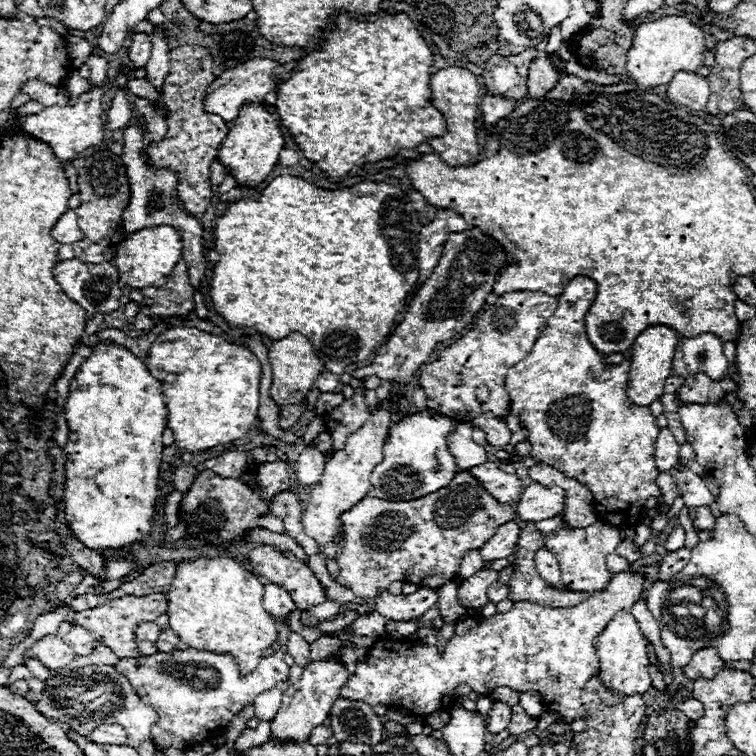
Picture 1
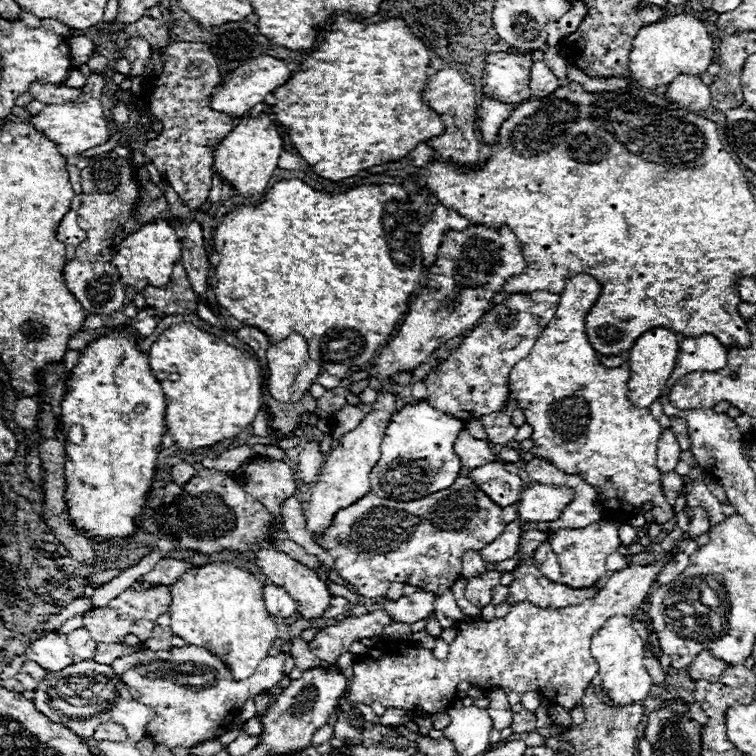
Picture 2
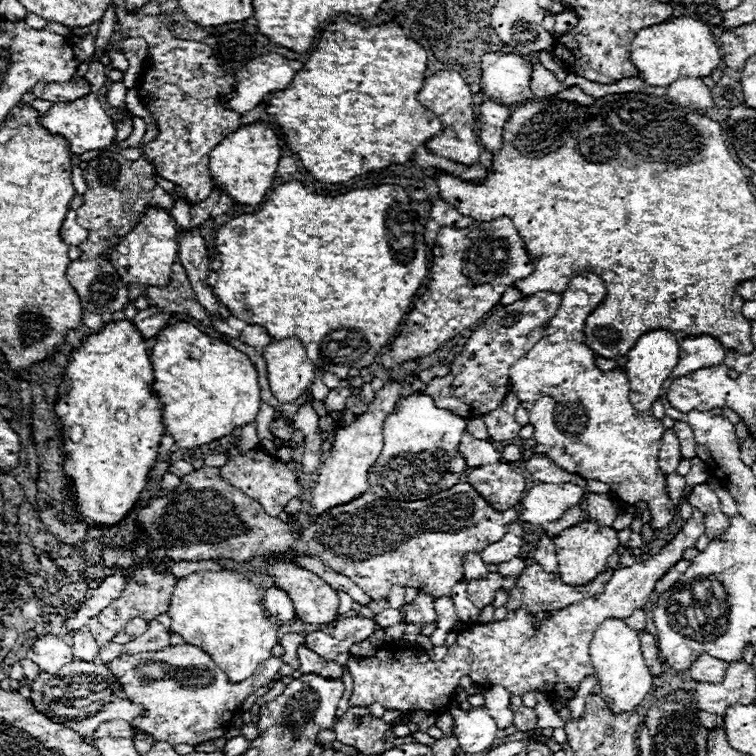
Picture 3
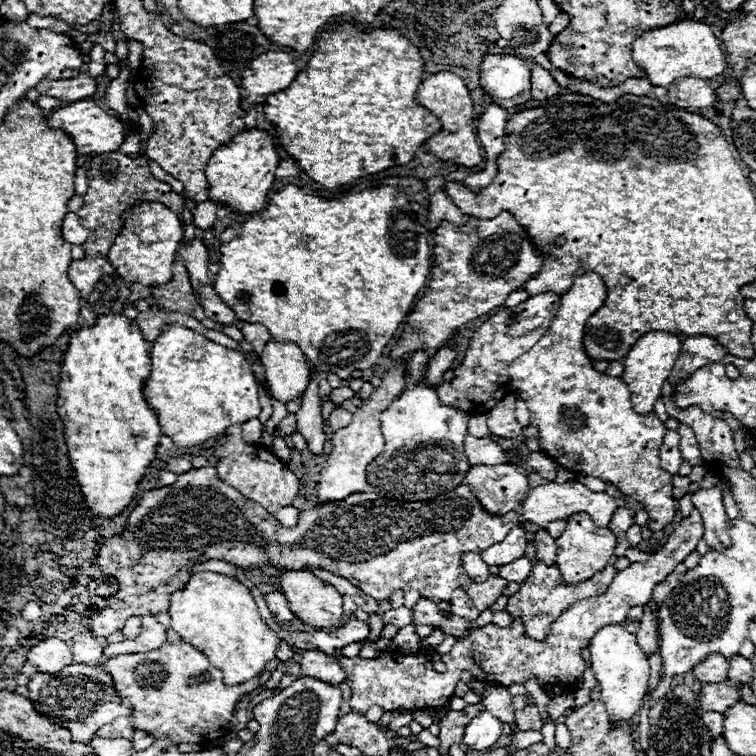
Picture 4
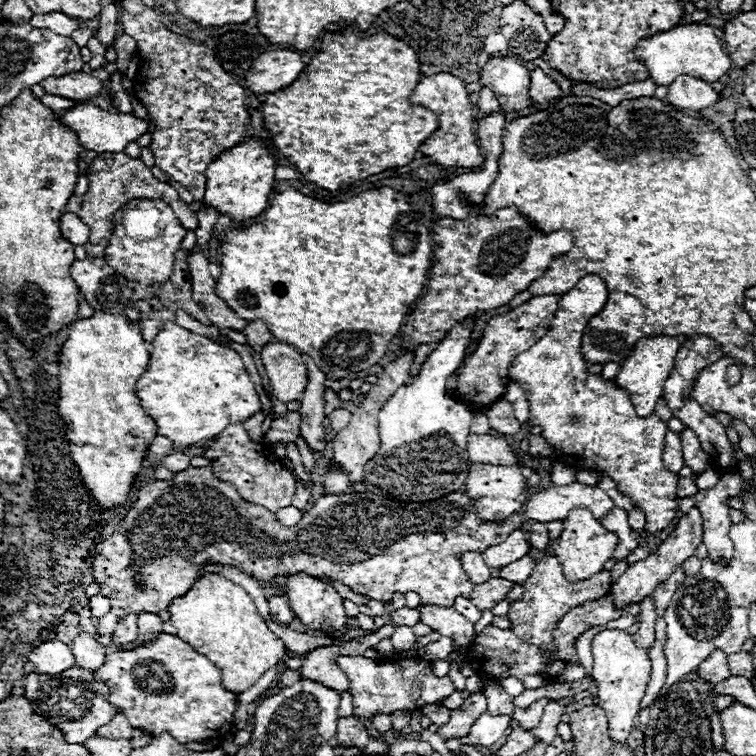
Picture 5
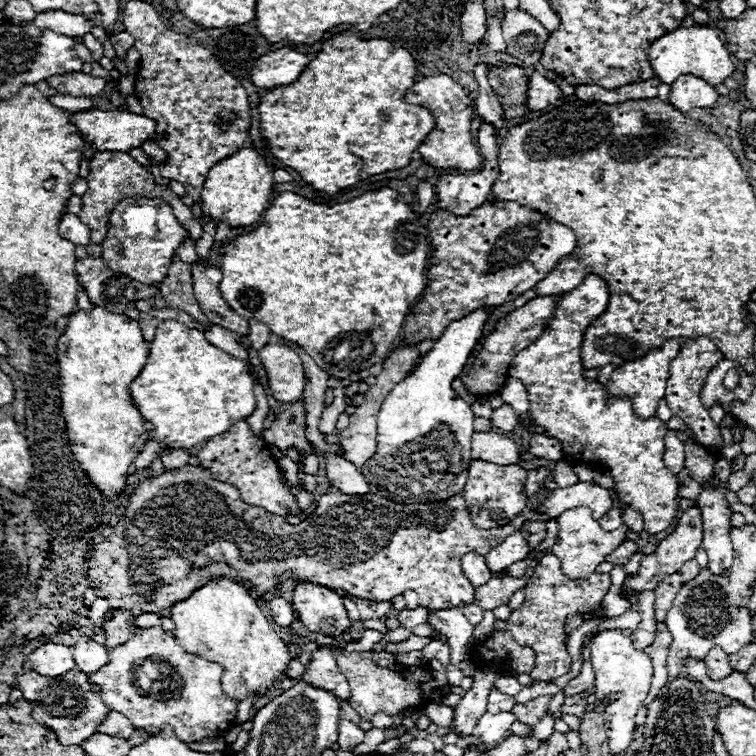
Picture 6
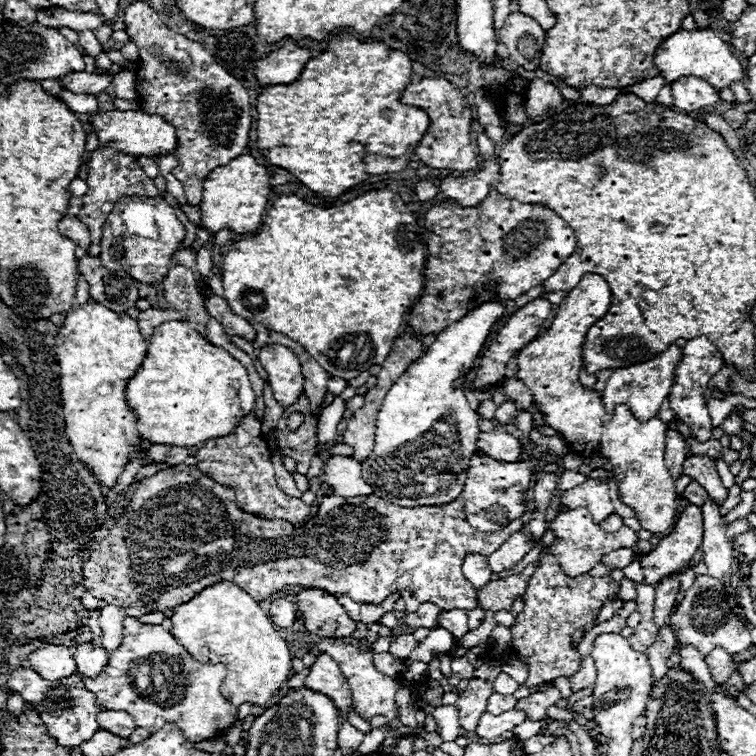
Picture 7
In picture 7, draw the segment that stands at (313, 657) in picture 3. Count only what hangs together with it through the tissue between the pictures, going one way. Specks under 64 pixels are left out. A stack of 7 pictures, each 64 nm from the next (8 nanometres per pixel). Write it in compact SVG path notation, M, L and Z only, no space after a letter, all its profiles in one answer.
M320 654L316 658L316 662L310 668L310 674L308 674L304 686L314 690L314 692L320 692L320 694L328 696L334 702L334 706L338 708L342 718L346 718L350 710L354 710L352 708L352 692L350 692L348 680L340 672L338 664L326 654Z

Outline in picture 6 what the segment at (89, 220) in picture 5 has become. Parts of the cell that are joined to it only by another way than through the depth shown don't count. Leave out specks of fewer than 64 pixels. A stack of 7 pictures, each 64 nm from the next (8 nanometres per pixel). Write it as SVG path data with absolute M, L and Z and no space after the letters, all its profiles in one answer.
M94 152L94 156L90 158L90 174L88 174L88 192L82 196L82 210L78 212L80 220L90 228L90 244L85 249L88 256L93 258L101 257L102 240L106 238L108 232L108 218L110 212L114 210L114 206L124 200L126 196L144 196L144 198L162 198L166 202L170 202L174 206L174 214L178 216L178 220L184 224L184 228L188 230L192 240L198 240L202 236L202 224L200 220L196 220L190 212L188 206L182 204L182 200L178 196L174 196L166 186L158 186L154 182L154 176L148 174L130 154L126 152Z

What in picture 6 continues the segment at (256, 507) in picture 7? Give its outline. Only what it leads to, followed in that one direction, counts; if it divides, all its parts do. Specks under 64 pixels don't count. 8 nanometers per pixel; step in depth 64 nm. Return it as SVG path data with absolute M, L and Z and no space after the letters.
M240 420L228 432L210 438L198 452L198 460L200 460L202 468L208 468L212 472L214 480L236 486L240 492L240 498L246 504L260 506L260 508L268 510L270 514L278 514L278 516L286 516L288 512L302 514L302 508L298 506L296 496L292 496L288 486L284 486L280 482L280 472L276 468L276 460L272 458L272 454L268 450L268 444L262 442L262 438L258 438L250 430L246 420Z

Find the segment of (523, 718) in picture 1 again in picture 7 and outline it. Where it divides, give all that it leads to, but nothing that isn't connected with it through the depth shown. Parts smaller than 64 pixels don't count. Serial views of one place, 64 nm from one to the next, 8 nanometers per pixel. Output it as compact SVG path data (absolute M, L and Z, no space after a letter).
M548 688L544 692L534 692L528 698L518 700L516 708L524 710L526 716L530 716L530 720L544 720L546 718L546 710L556 704L560 700L560 690L558 688Z

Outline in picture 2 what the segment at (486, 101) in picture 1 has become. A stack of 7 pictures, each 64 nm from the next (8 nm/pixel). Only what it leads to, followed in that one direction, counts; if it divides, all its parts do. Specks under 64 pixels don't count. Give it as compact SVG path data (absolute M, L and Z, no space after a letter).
M492 98L482 100L482 104L478 108L478 114L480 114L478 128L480 128L480 134L486 144L496 144L498 128L502 126L502 120L506 120L510 116L512 110L514 110L514 106L510 106L510 104L502 104Z

